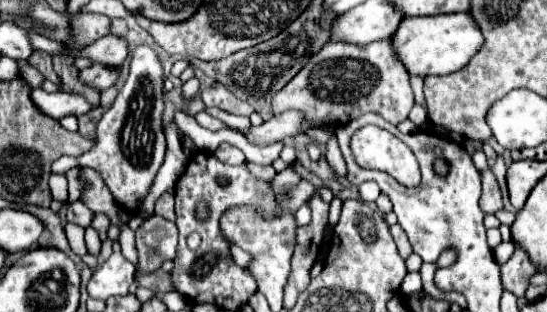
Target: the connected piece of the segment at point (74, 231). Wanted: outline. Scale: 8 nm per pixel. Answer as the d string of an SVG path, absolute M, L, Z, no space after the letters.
M68 223L66 225L66 237L68 237L68 243L72 247L72 251L80 257L86 255L86 245L84 245L84 229L74 225L74 223Z

